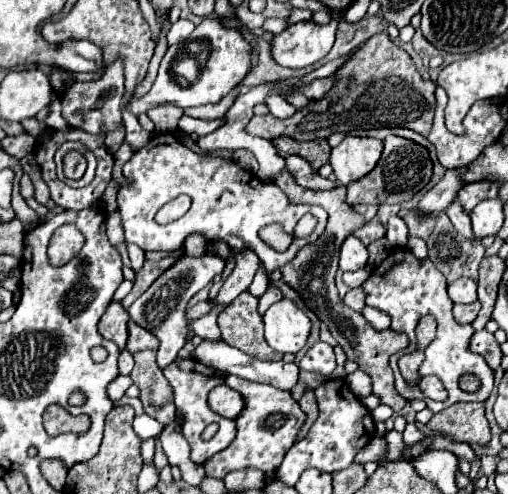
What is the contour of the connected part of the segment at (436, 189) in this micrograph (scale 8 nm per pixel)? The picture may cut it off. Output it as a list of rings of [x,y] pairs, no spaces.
[[[463,166],[461,170],[447,170],[445,176],[441,178],[441,182],[437,186],[433,186],[423,200],[419,202],[417,210],[421,214],[437,214],[449,208],[449,204],[453,200],[457,200],[457,190],[461,190],[461,186],[465,182],[461,182],[461,174],[467,170],[467,166]]]

